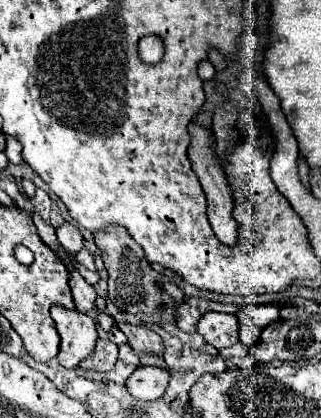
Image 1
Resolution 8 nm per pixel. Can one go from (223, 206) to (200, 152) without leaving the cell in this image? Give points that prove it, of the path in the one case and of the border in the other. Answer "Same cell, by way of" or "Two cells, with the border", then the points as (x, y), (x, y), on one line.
Same cell, by way of (205, 176)

